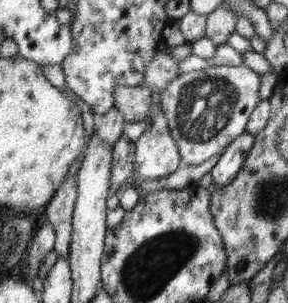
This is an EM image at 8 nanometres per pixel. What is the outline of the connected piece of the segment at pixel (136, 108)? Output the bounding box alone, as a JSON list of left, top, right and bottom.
[114,85,153,123]

